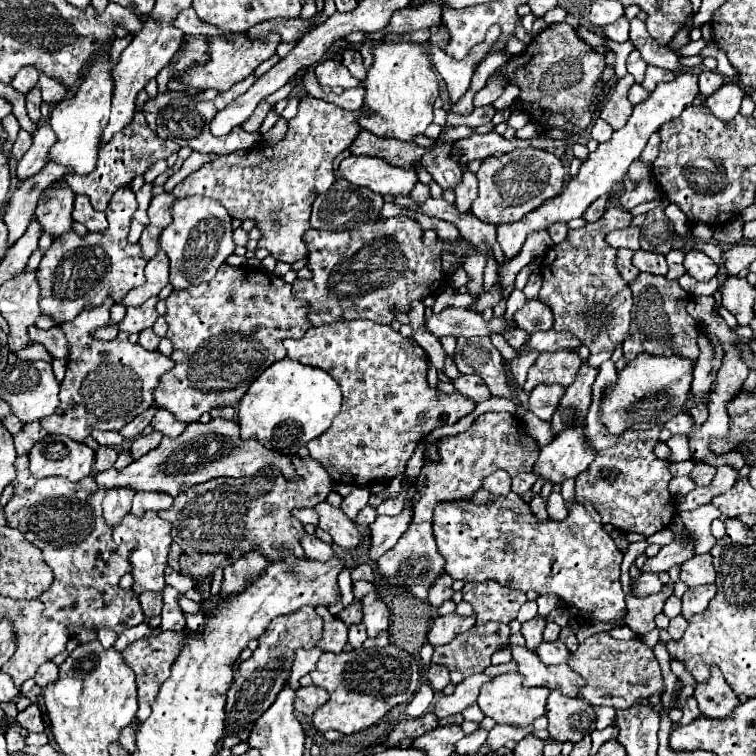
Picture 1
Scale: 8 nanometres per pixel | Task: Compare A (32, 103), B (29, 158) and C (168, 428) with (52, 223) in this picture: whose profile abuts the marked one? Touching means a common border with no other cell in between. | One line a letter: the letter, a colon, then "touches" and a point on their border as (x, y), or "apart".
A: apart
B: apart
C: apart

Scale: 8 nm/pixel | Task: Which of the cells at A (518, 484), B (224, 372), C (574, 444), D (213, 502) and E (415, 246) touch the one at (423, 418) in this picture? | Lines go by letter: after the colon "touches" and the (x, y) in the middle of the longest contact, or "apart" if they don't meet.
A: apart
B: touches (293, 338)
C: apart
D: touches (323, 469)
E: touches (353, 319)

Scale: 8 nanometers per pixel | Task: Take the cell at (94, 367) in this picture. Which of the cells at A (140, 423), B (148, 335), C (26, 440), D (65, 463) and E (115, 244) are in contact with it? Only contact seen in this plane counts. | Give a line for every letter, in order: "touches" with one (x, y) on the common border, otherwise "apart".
A: touches (136, 415)
B: touches (145, 348)
C: touches (42, 427)
D: touches (65, 435)
E: touches (88, 308)

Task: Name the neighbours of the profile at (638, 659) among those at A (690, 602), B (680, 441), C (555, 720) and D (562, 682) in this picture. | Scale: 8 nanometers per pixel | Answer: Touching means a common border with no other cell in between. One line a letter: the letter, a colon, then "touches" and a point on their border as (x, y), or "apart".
A: apart
B: apart
C: touches (586, 701)
D: touches (578, 674)

